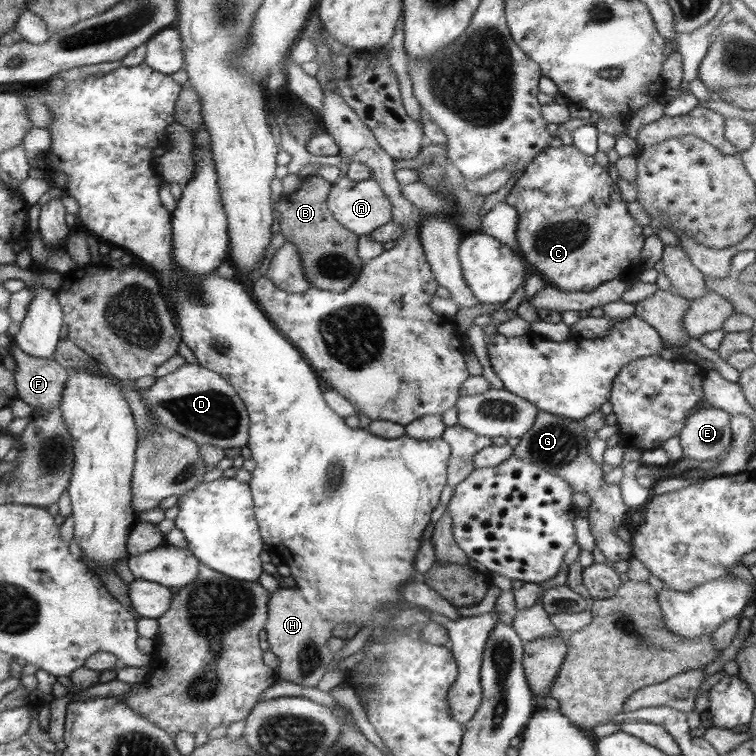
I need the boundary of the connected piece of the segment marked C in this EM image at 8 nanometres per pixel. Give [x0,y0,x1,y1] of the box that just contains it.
[505,145,643,292]

